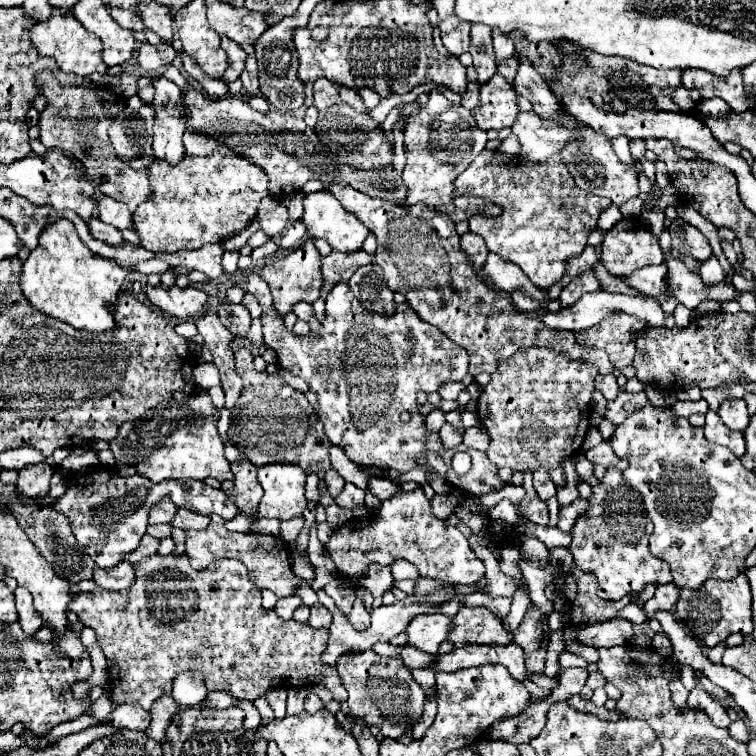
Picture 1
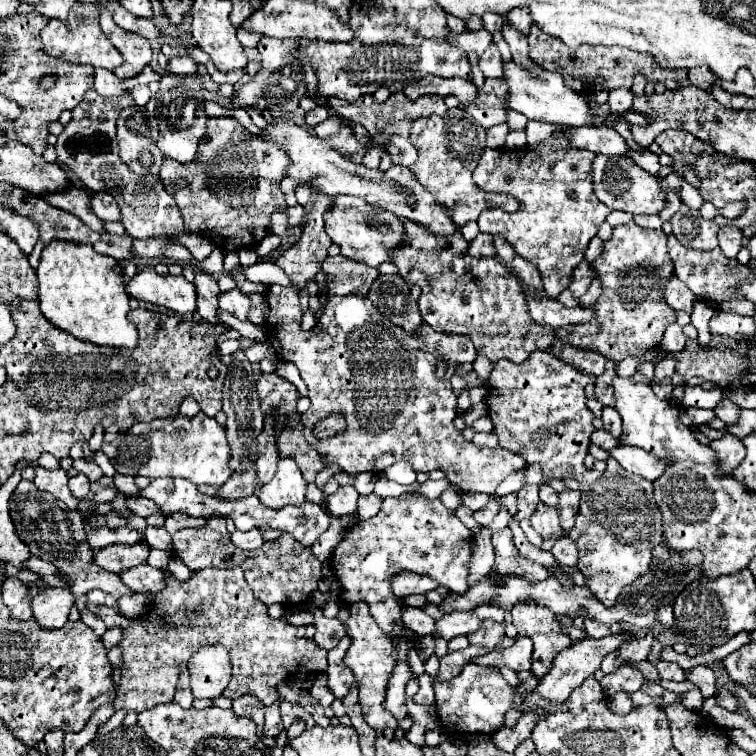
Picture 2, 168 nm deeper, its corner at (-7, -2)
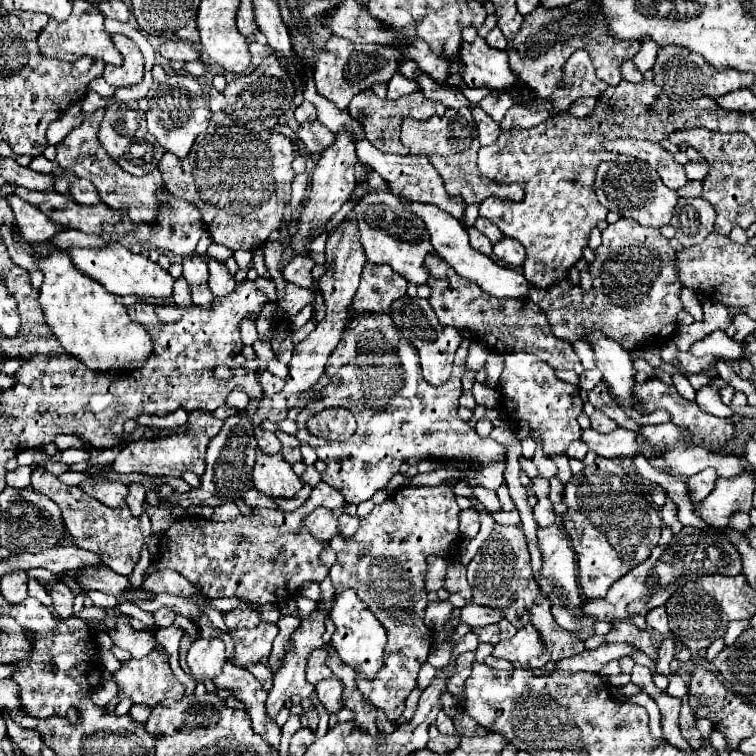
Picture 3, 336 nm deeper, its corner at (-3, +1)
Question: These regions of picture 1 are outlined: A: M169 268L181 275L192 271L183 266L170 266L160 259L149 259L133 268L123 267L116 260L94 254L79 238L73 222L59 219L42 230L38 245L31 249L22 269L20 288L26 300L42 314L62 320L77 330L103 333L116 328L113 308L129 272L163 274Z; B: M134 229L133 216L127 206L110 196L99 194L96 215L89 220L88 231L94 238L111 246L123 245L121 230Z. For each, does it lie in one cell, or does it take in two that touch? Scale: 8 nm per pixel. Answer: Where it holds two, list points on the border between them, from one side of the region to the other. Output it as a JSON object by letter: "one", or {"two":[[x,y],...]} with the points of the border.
{"A":"one","B":{"two":[[95,216],[108,223],[120,231]]}}

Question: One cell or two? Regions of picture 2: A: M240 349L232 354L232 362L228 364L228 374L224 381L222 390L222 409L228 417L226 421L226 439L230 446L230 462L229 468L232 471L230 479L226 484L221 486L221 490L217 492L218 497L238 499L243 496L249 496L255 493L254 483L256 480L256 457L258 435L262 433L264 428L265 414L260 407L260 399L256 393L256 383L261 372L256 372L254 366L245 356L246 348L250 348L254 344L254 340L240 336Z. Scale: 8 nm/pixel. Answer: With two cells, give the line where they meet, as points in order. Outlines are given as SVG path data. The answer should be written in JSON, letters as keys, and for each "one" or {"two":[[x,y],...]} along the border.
{"A":"one"}

